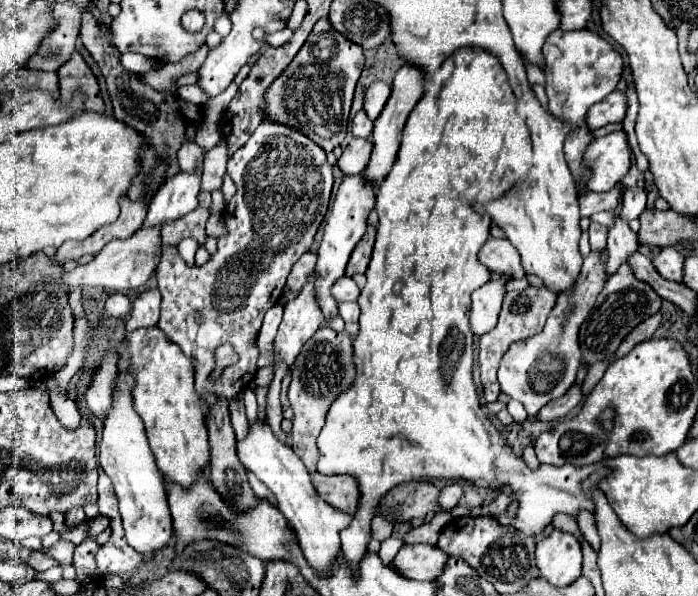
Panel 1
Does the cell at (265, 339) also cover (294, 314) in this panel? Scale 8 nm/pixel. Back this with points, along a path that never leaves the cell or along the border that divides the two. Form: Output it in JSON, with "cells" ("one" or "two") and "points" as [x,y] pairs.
{"cells":"two","points":[[273,346],[275,336],[277,335],[280,323],[282,322],[284,304]]}

